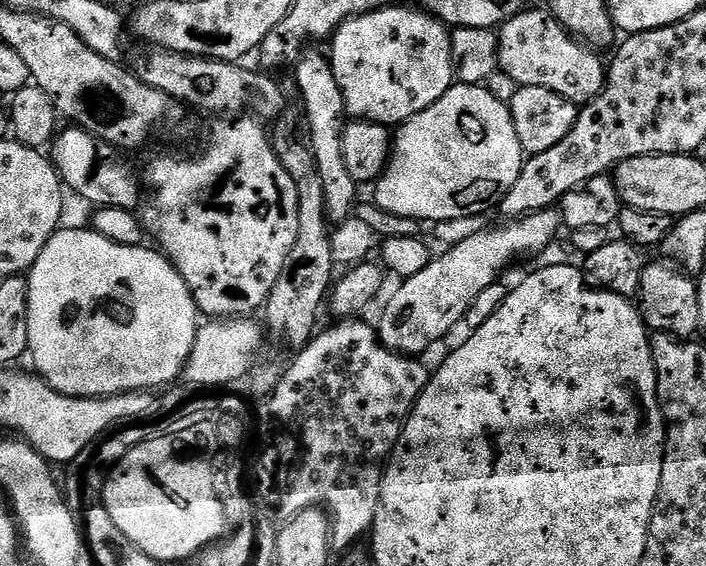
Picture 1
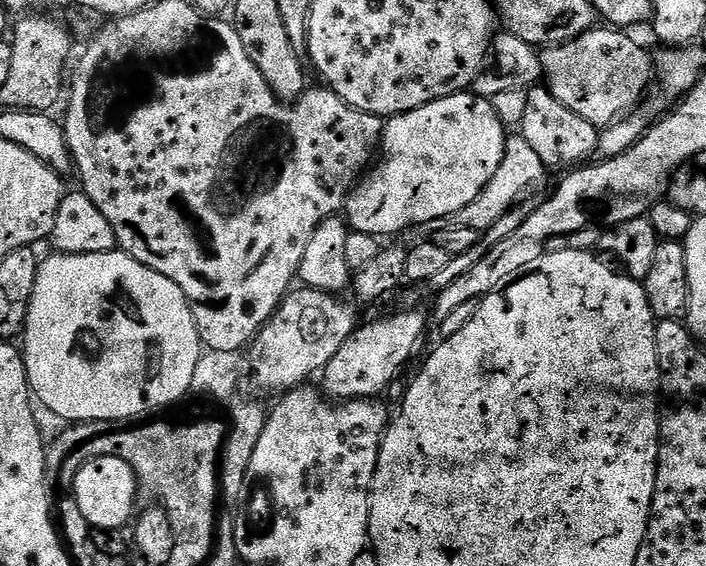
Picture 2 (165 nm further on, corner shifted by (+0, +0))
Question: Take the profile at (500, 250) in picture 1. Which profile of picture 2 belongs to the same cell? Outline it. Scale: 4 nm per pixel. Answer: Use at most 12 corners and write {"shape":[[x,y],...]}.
{"shape":[[416,308],[361,323],[322,373],[329,397],[379,397],[420,348]]}

